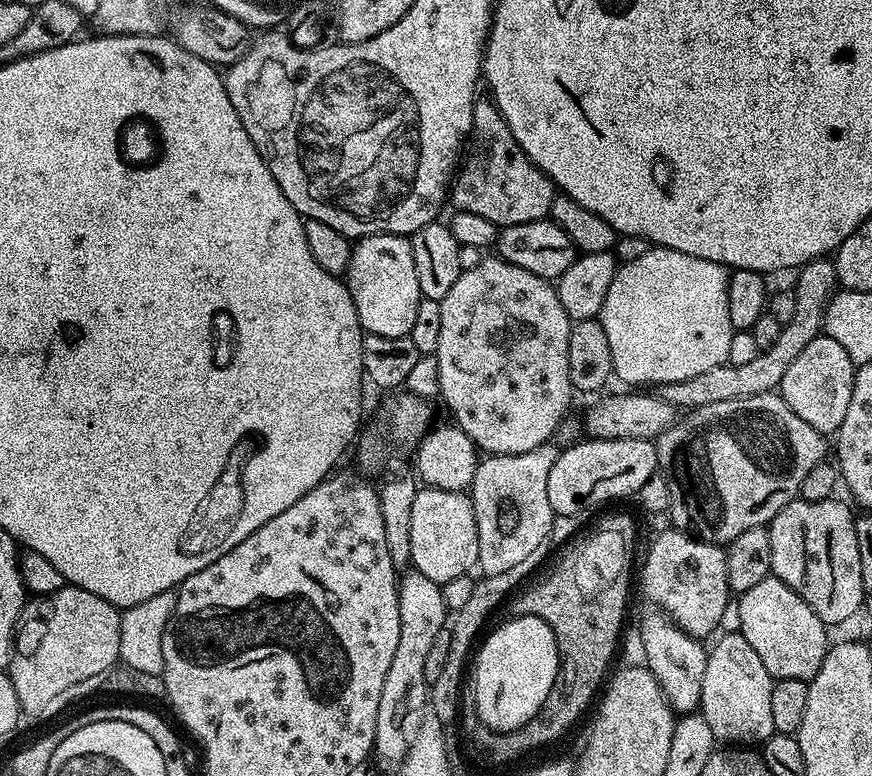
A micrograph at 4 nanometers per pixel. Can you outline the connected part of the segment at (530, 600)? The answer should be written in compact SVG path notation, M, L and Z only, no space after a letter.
M608 516L596 532L569 546L568 553L553 566L545 580L530 585L525 592L507 601L509 617L537 616L550 626L560 655L560 669L538 714L513 732L481 731L482 751L489 752L496 760L516 760L535 748L544 748L562 739L571 730L572 723L588 707L593 707L609 675L608 663L620 640L624 607L628 604L628 583L634 580L631 544L635 540L636 524L630 517Z

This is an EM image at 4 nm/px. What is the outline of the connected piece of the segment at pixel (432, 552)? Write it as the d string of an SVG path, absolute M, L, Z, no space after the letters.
M421 487L410 510L410 554L411 567L435 584L469 575L478 564L478 526L471 495Z

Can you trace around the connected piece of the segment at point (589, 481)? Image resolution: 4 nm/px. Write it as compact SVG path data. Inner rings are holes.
M584 438L571 446L565 447L554 466L550 466L550 478L546 478L546 494L550 494L550 506L557 517L572 516L583 508L596 508L607 500L620 500L623 496L635 497L639 493L642 482L650 478L650 474L658 471L656 446L651 440L638 438L618 438L617 440L598 440Z

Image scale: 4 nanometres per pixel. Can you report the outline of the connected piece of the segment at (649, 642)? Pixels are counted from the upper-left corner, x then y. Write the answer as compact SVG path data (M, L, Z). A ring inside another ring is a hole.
M652 610L640 620L640 644L644 647L643 663L654 674L662 686L673 713L695 713L700 708L703 679L706 675L706 664L709 649L697 637L684 632L663 610Z

